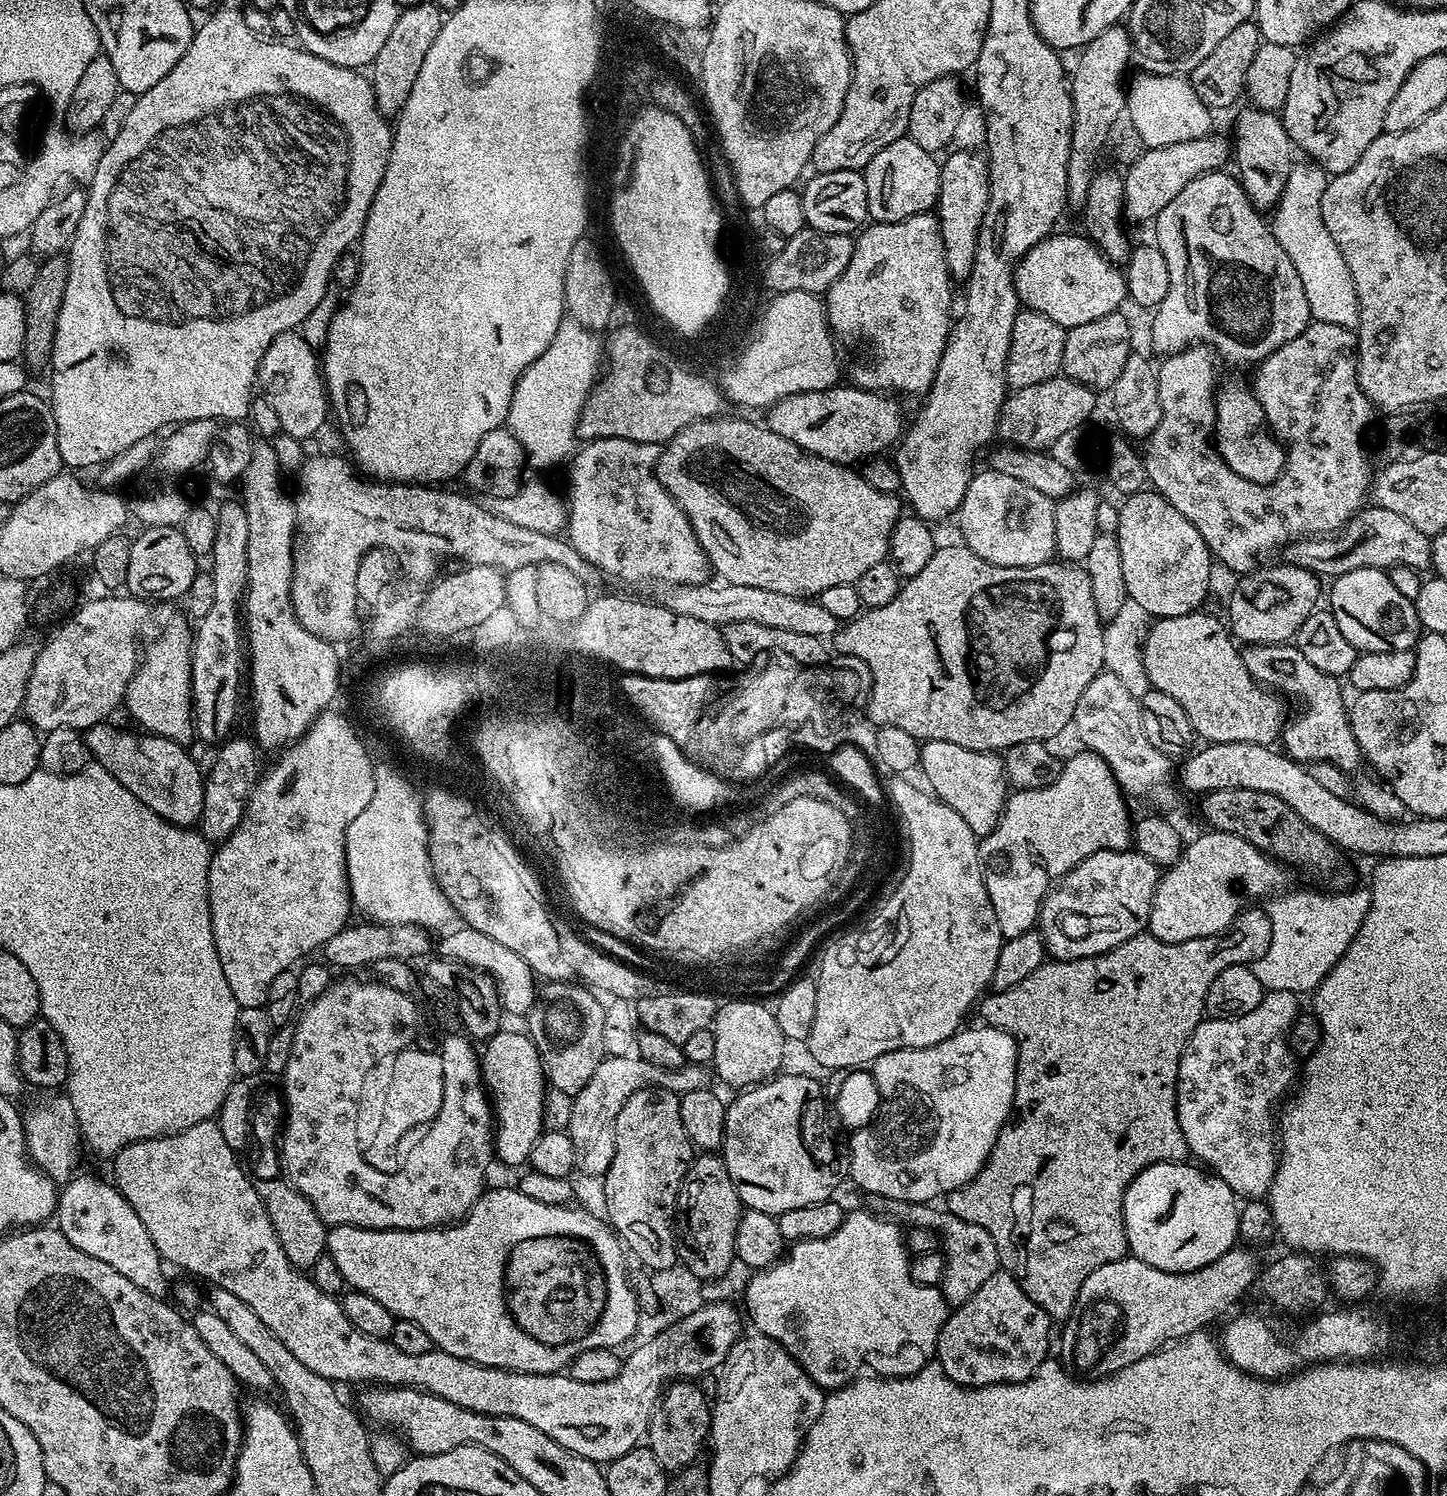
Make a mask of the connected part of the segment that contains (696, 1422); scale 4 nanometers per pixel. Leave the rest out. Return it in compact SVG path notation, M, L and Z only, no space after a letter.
M679 1379L668 1385L660 1403L652 1411L652 1421L648 1423L646 1447L652 1451L654 1458L664 1467L665 1472L675 1474L691 1465L700 1447L705 1447L710 1436L712 1414L710 1402L702 1396L696 1382Z

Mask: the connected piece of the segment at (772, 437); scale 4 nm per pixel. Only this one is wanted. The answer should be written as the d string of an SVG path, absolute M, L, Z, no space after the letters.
M721 414L713 416L711 420L696 420L686 426L674 438L663 445L660 461L656 463L656 477L662 482L669 494L678 502L678 506L688 515L690 526L708 555L708 563L714 569L721 581L725 584L738 586L758 586L758 590L774 590L774 594L787 596L802 596L805 598L819 598L822 590L830 586L855 584L870 566L878 566L878 562L889 559L888 543L890 534L894 530L896 521L902 515L901 501L893 493L876 490L866 482L866 478L855 467L847 464L835 464L826 458L818 458L798 446L794 442L786 442L782 434L774 434L763 423L751 424L748 420L739 420L736 416Z

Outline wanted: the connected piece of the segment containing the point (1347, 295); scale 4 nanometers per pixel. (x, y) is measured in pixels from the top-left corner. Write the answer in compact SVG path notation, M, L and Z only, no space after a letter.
M1293 163L1284 193L1271 213L1270 227L1274 238L1278 238L1278 246L1290 254L1298 278L1302 278L1302 290L1306 290L1313 321L1356 330L1360 327L1360 303L1354 290L1354 278L1350 278L1350 266L1346 266L1338 242L1330 238L1330 230L1326 230L1326 222L1322 222L1322 194L1326 194L1330 176L1319 164L1304 163L1308 164Z

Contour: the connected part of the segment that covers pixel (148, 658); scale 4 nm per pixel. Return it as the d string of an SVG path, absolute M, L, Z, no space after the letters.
M172 624L149 648L147 645L123 701L145 733L170 738L185 746L191 745L196 736L196 722L192 716L193 635L191 627Z

